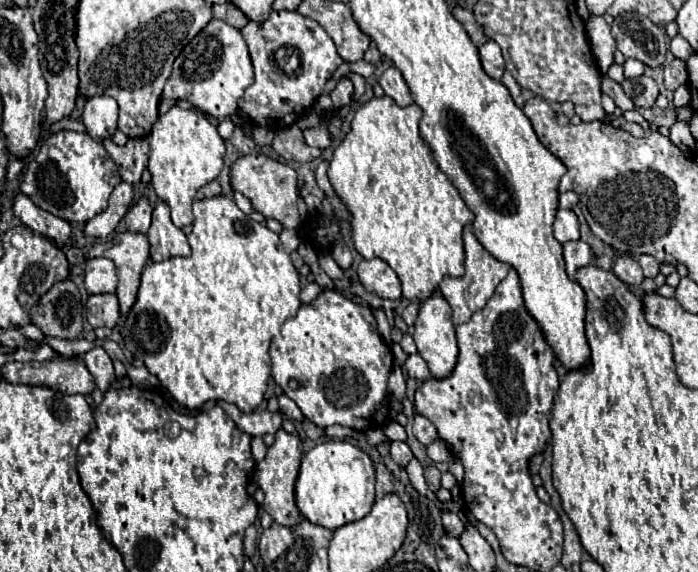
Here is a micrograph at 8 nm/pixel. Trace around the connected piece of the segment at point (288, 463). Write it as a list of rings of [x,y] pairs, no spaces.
[[[279,430],[275,434],[275,444],[267,450],[265,460],[261,460],[255,468],[253,478],[257,480],[259,488],[265,492],[265,502],[263,502],[263,510],[271,514],[271,518],[281,524],[281,526],[297,526],[303,516],[295,504],[295,482],[297,482],[297,474],[299,474],[299,464],[301,464],[301,456],[303,456],[303,446],[301,440],[297,436],[287,434],[285,430]]]

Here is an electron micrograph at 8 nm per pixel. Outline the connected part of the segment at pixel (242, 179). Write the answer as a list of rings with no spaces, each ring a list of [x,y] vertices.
[[[249,154],[241,156],[233,166],[231,166],[231,186],[239,190],[245,198],[251,200],[253,210],[261,212],[265,218],[275,218],[283,220],[285,224],[299,220],[297,212],[297,172],[281,162],[275,162],[267,156],[261,154]]]

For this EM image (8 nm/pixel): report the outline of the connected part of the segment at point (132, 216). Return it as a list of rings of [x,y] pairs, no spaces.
[[[143,196],[139,202],[135,202],[129,212],[125,214],[125,224],[127,224],[127,230],[129,232],[141,232],[145,234],[149,230],[149,224],[151,224],[151,204],[149,200]]]

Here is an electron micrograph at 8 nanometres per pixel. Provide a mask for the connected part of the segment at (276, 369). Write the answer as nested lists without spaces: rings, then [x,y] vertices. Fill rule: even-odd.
[[[323,290],[313,302],[305,304],[299,308],[297,316],[295,318],[289,318],[281,324],[281,332],[271,340],[271,348],[269,348],[269,354],[271,354],[271,362],[273,362],[273,380],[283,388],[283,392],[295,400],[295,404],[301,408],[301,412],[305,414],[305,418],[309,418],[311,422],[315,422],[317,426],[321,428],[327,428],[327,426],[333,426],[333,424],[341,424],[341,426],[349,426],[353,430],[359,430],[359,432],[367,432],[367,430],[373,430],[373,428],[381,428],[383,424],[387,424],[387,408],[383,406],[383,398],[387,396],[387,378],[389,378],[389,372],[393,368],[393,354],[391,350],[387,348],[387,344],[381,340],[379,332],[377,332],[377,320],[373,316],[373,312],[367,308],[367,306],[361,306],[361,304],[355,304],[353,300],[345,298],[343,294],[335,292],[335,290]],[[295,378],[301,388],[297,390],[291,390],[289,388],[289,380]]]

